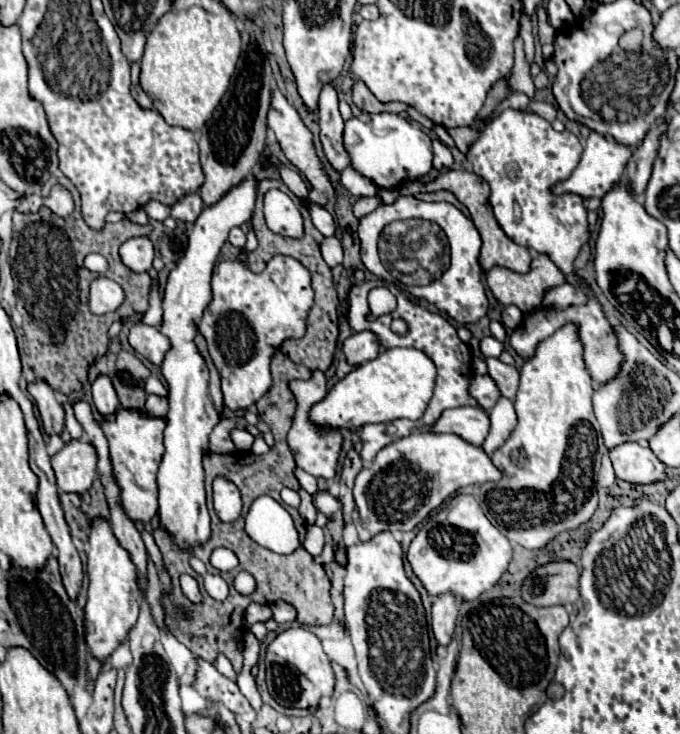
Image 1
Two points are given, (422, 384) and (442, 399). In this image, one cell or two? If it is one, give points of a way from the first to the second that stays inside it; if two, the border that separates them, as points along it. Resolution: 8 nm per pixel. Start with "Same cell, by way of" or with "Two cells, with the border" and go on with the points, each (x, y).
Two cells, with the border (384, 423), (390, 423), (397, 419), (419, 420), (424, 415), (432, 399), (437, 370), (434, 362), (417, 348), (397, 347), (382, 350)

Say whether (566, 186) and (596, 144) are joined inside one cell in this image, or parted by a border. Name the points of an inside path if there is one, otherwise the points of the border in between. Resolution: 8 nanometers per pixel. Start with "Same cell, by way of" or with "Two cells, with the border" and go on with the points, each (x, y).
Same cell, by way of (567, 185)

